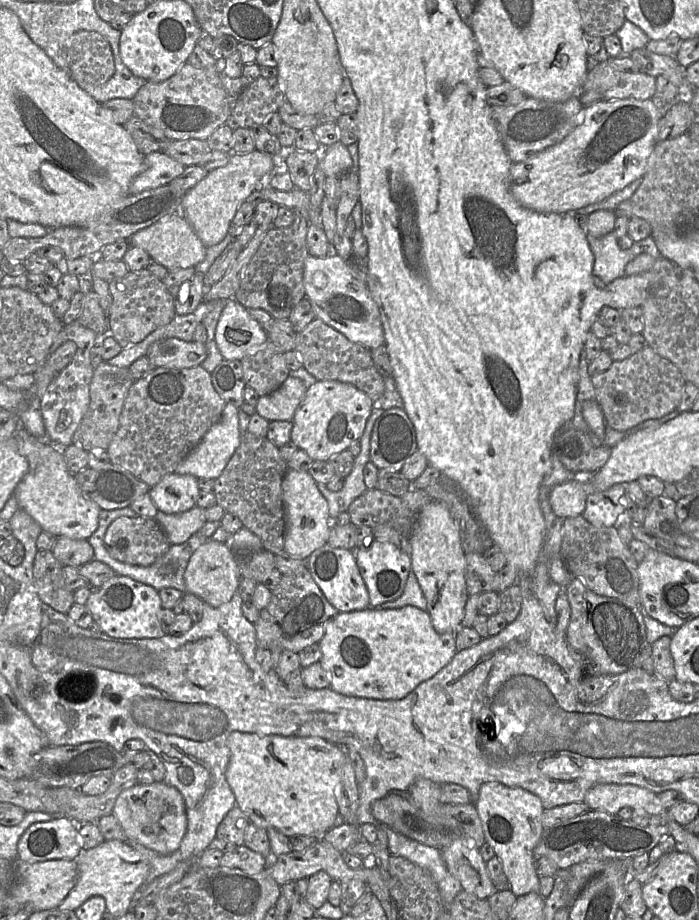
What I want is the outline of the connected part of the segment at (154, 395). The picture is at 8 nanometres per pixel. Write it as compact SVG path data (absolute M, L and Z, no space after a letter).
M201 365L191 368L156 367L147 376L136 380L128 391L120 415L119 428L106 450L110 463L153 487L163 476L175 472L177 465L219 421L225 405L226 402L212 385L211 374Z

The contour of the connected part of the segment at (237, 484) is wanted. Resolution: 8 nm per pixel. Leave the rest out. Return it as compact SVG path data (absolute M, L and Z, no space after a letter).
M248 431L241 434L240 445L230 458L222 474L215 480L213 493L217 504L226 513L237 516L243 527L258 536L263 549L273 554L284 550L285 509L282 481L288 470L287 462L266 437L258 437Z

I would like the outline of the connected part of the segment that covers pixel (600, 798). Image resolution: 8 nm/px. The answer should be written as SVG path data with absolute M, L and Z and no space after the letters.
M597 784L589 789L584 801L590 810L616 815L623 807L644 809L649 815L659 815L668 827L671 818L656 793L633 784Z

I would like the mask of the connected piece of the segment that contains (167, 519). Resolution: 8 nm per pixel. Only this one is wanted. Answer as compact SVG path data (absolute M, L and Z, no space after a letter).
M193 507L178 514L165 514L157 512L155 519L163 529L171 545L179 545L186 542L193 534L207 522L205 509Z

